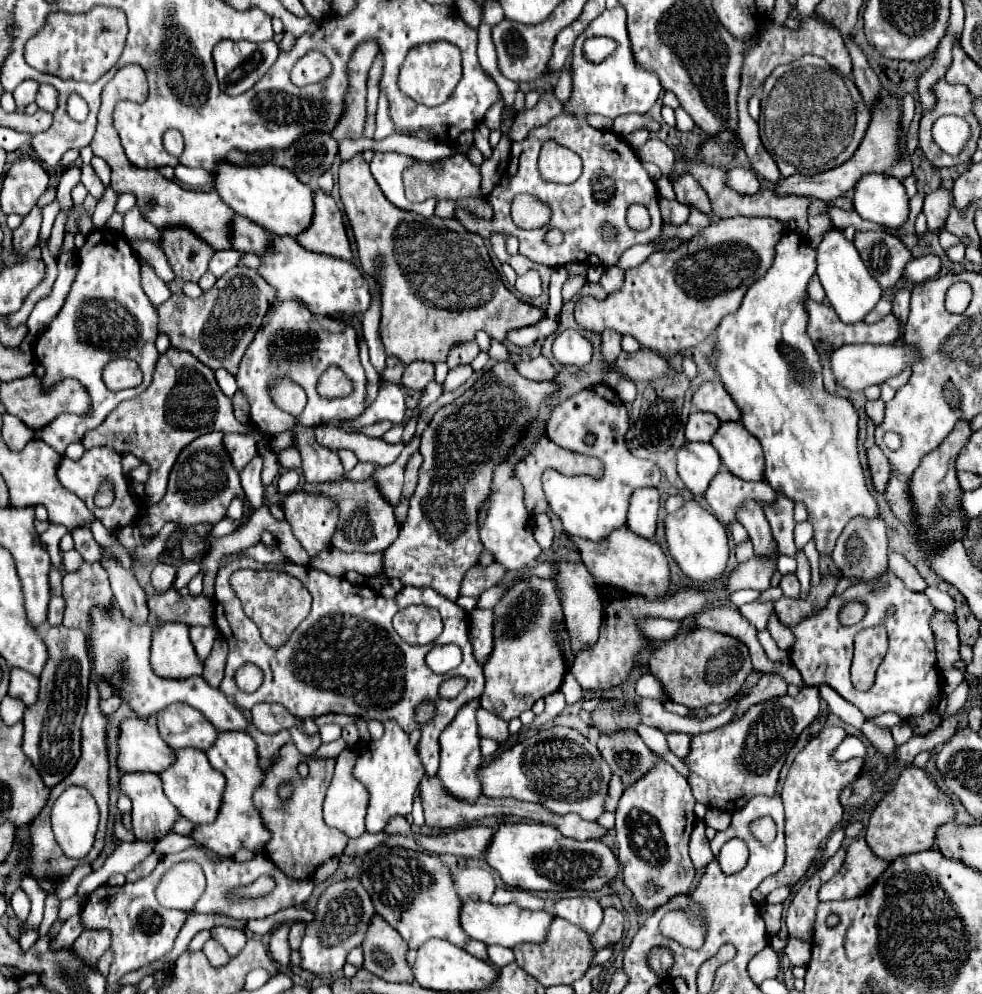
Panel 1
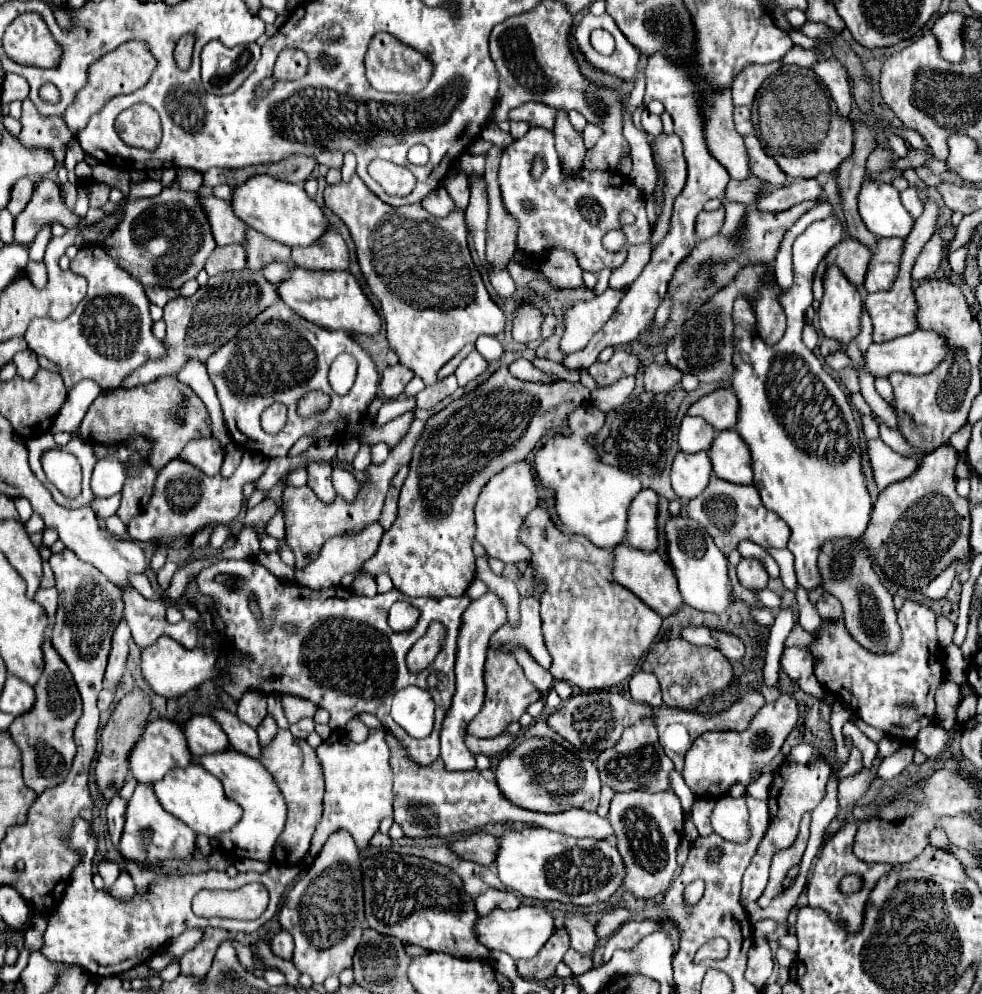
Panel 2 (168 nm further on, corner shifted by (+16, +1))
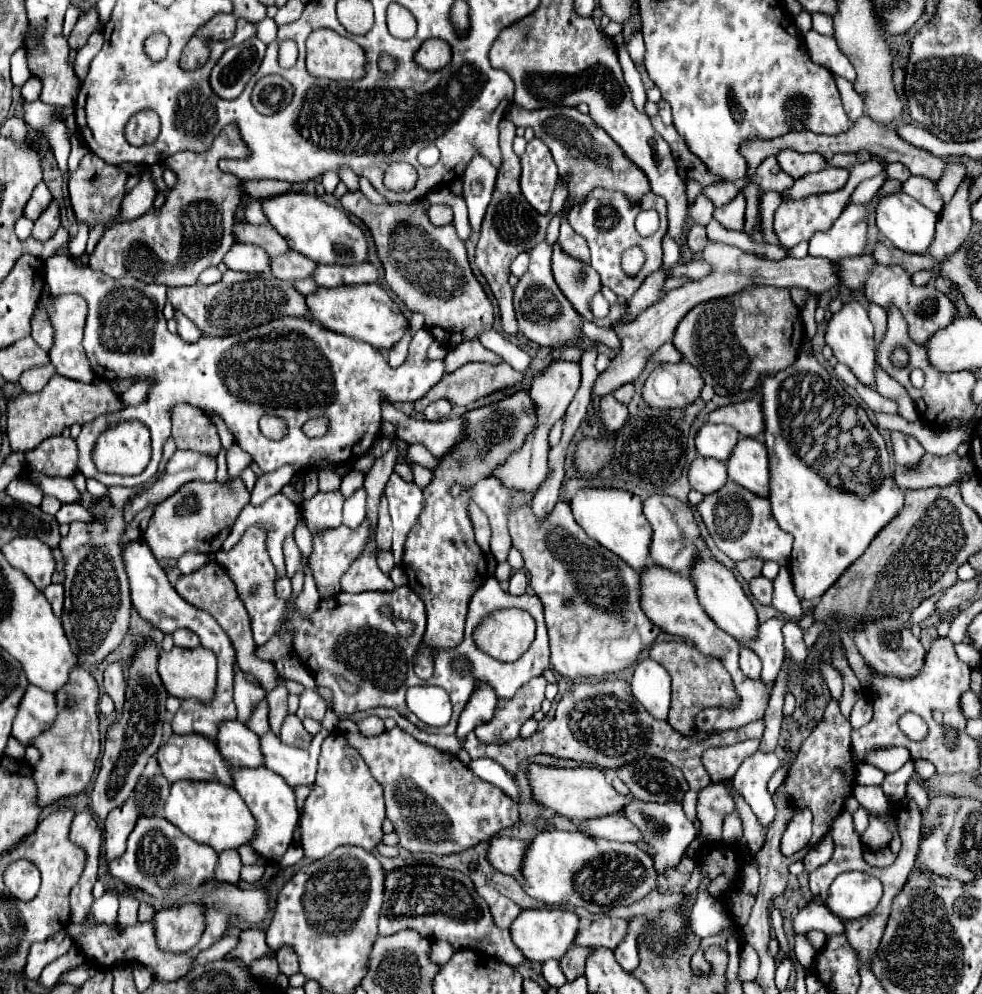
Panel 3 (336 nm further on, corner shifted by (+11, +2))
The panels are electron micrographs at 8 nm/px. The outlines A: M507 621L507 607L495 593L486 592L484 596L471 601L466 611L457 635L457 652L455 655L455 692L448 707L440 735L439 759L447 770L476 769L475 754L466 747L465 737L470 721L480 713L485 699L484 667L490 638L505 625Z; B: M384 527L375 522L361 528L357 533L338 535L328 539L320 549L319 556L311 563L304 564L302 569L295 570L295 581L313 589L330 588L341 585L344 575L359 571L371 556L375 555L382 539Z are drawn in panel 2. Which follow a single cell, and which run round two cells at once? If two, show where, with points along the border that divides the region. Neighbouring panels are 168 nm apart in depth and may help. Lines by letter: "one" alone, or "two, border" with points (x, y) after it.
A: one
B: one

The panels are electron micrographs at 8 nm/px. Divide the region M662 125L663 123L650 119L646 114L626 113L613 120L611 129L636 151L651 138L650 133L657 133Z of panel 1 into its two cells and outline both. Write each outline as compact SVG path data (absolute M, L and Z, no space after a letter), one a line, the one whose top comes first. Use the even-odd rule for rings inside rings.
M626 113L613 120L611 129L616 135L624 138L631 132L641 128L647 129L649 133L657 133L662 125L663 123L650 119L646 114Z
M641 128L631 132L629 135L624 137L624 140L634 151L636 151L644 145L649 138L651 138L649 131L645 128Z

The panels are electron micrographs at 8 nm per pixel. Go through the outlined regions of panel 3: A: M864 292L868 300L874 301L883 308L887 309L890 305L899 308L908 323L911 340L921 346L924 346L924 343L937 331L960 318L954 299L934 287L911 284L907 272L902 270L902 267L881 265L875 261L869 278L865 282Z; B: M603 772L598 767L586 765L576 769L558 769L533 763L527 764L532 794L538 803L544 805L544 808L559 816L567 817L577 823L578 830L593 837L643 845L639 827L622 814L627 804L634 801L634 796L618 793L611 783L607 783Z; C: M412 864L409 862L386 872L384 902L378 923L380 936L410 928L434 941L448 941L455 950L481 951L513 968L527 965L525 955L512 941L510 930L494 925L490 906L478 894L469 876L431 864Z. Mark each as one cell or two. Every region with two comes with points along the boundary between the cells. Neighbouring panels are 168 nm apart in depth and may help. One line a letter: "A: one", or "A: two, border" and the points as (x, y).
A: one
B: two, border (621, 812), (582, 819), (576, 822)
C: one

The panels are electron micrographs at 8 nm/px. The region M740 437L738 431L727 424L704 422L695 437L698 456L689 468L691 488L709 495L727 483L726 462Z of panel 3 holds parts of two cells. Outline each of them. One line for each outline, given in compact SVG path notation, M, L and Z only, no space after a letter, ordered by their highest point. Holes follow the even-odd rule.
M704 422L695 437L698 455L727 462L740 439L737 430L727 424Z
M698 455L689 468L690 487L709 495L719 491L728 481L726 462Z

